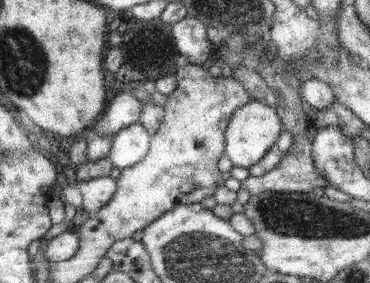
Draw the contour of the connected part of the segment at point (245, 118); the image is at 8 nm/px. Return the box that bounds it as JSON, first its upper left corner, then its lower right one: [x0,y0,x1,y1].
[223,99,282,169]

